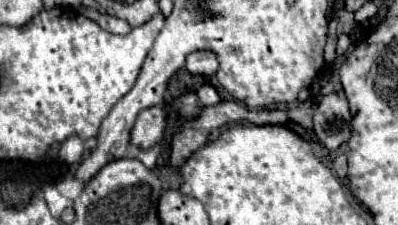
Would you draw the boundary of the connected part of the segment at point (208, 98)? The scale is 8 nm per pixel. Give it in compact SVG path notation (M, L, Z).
M204 84L202 88L198 90L198 96L202 98L203 106L214 106L214 104L218 104L221 101L221 98L214 86L210 86L210 84Z

